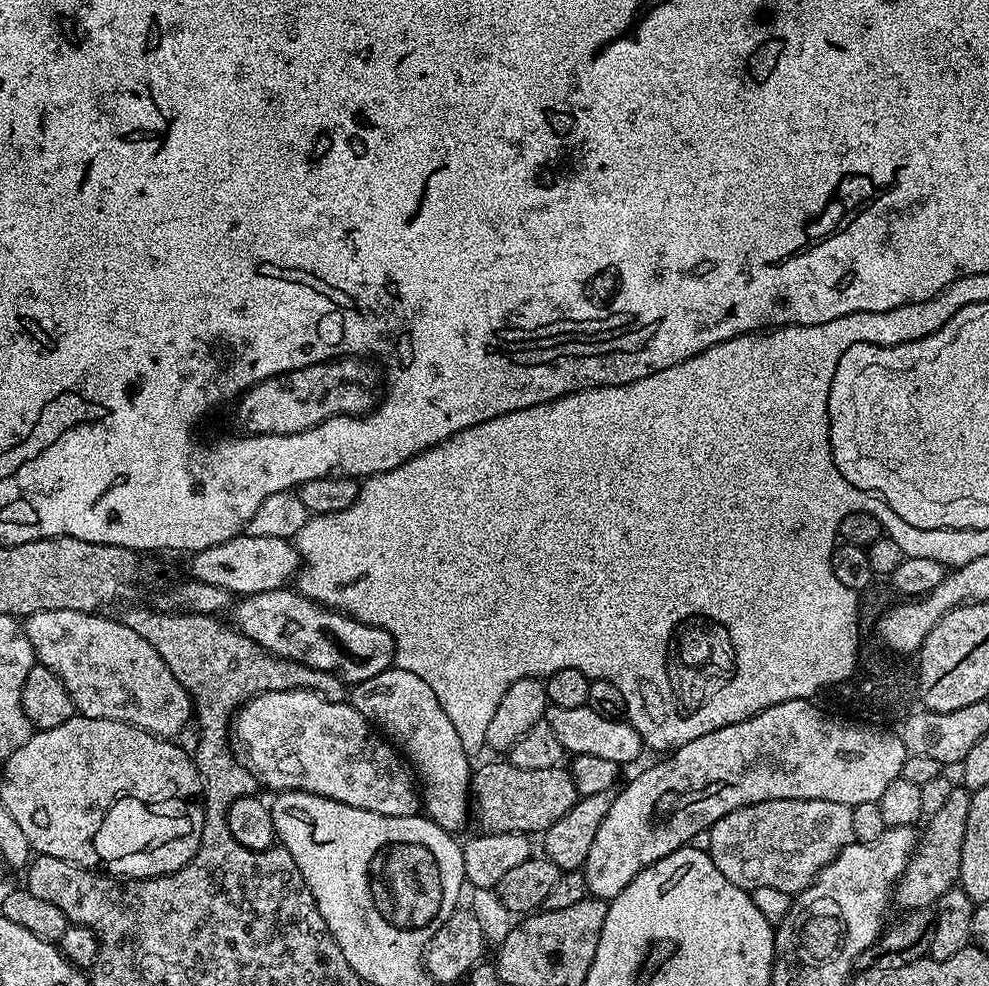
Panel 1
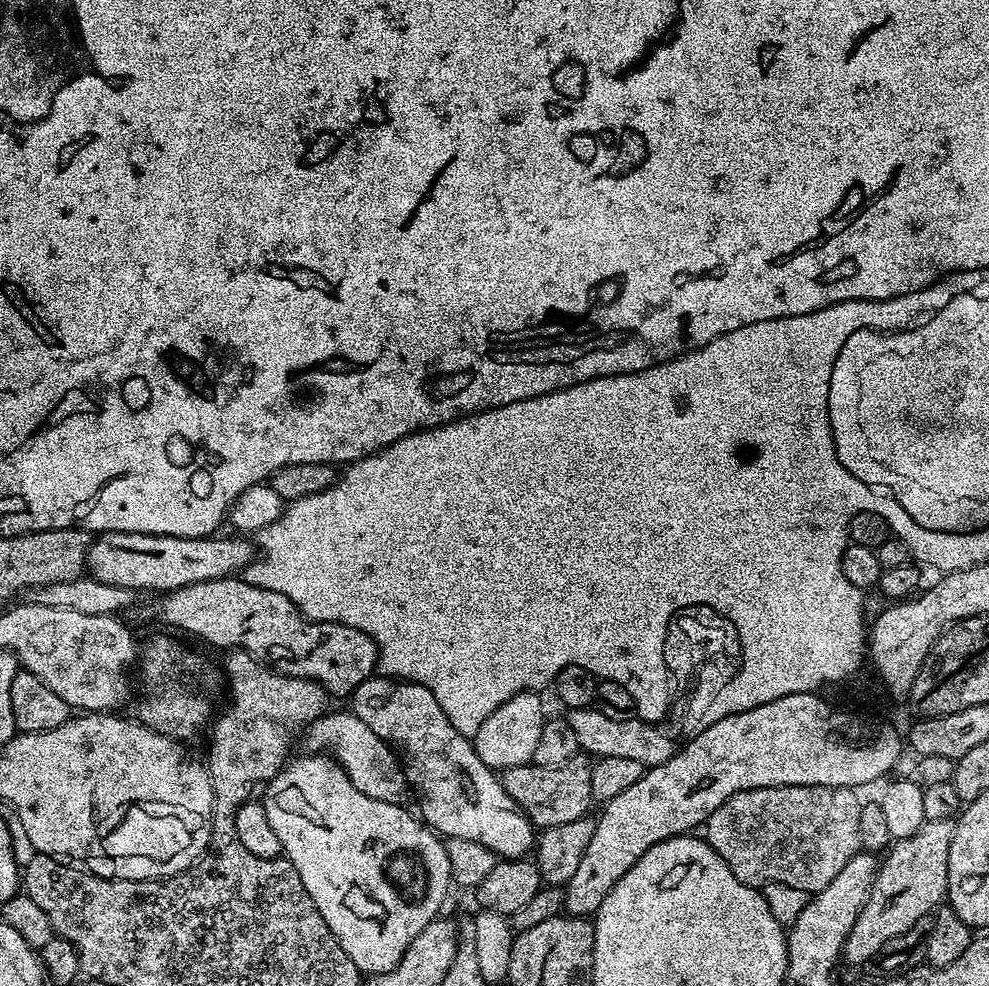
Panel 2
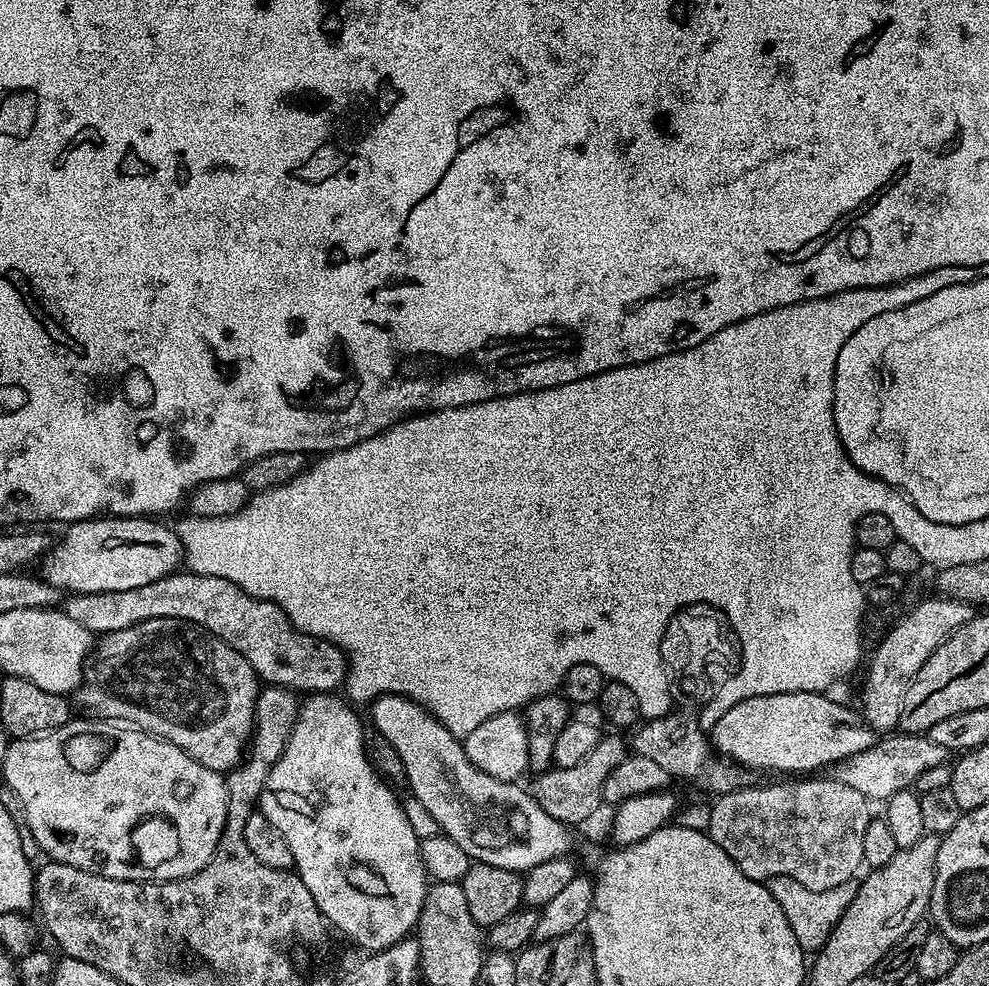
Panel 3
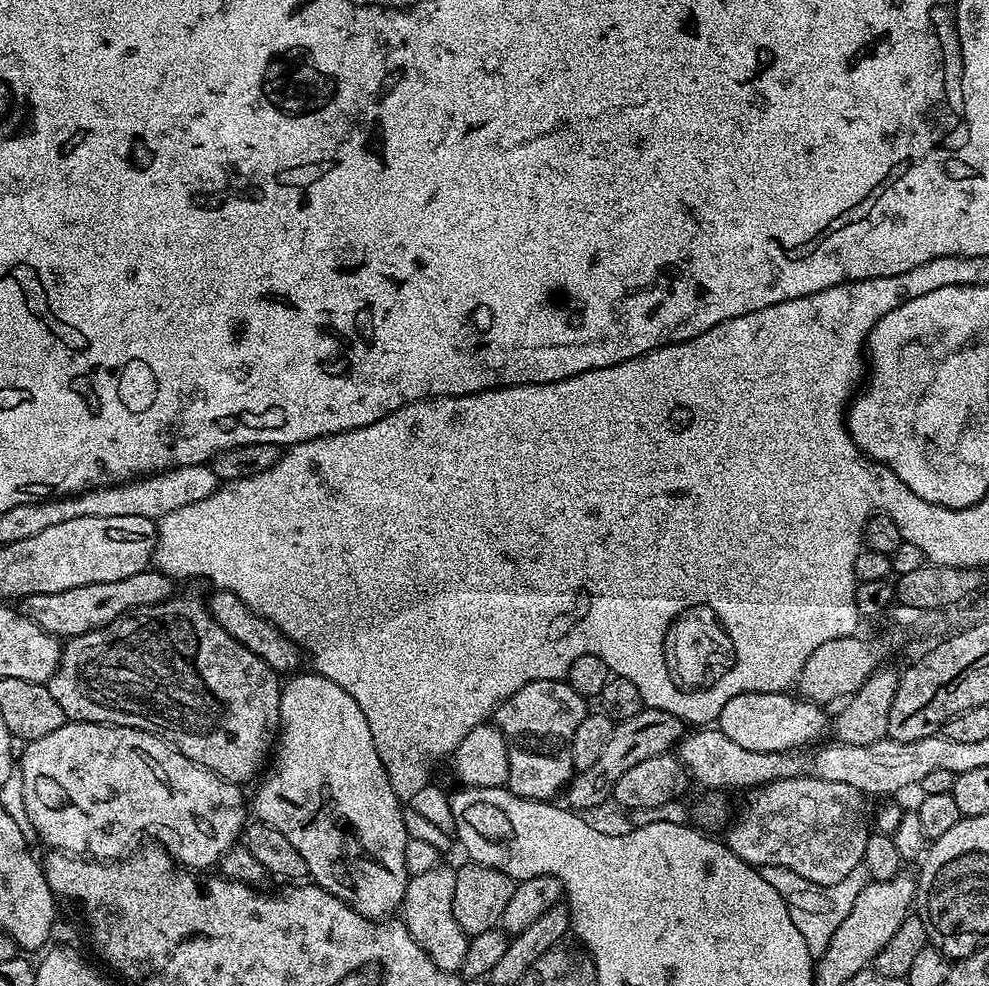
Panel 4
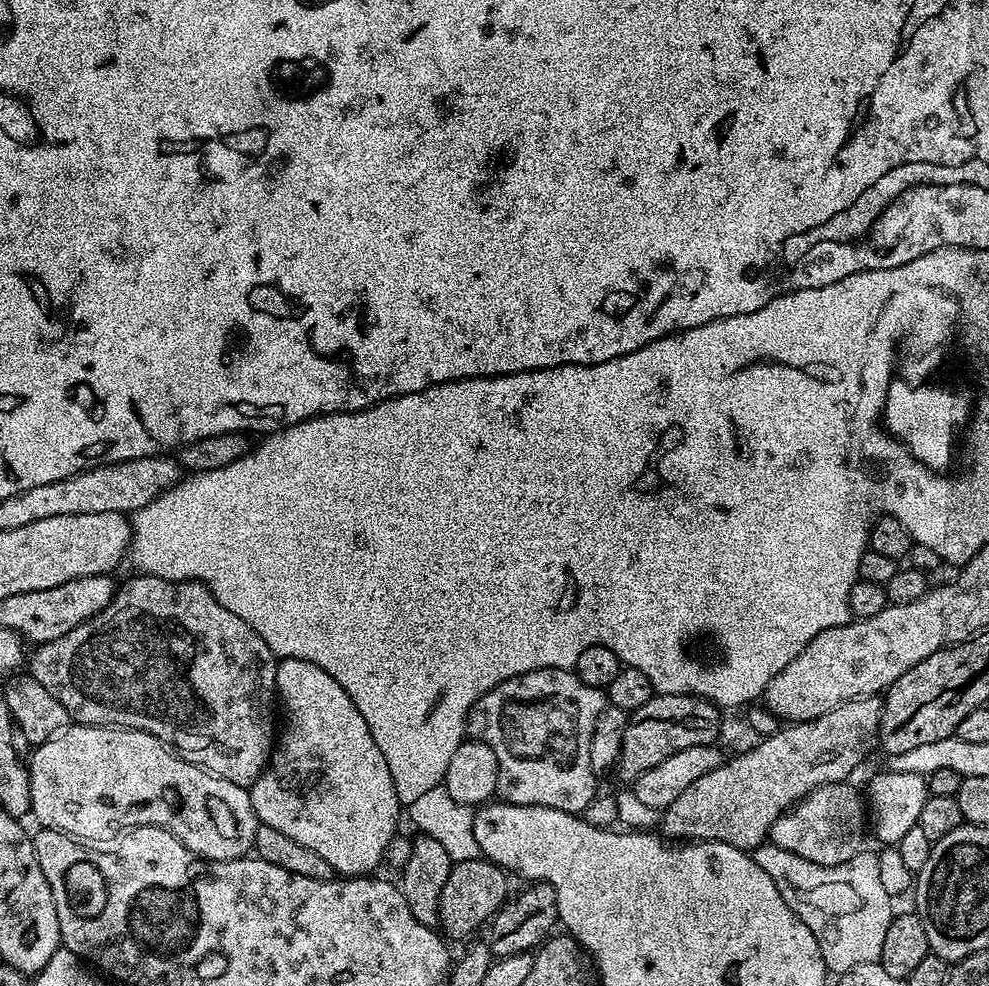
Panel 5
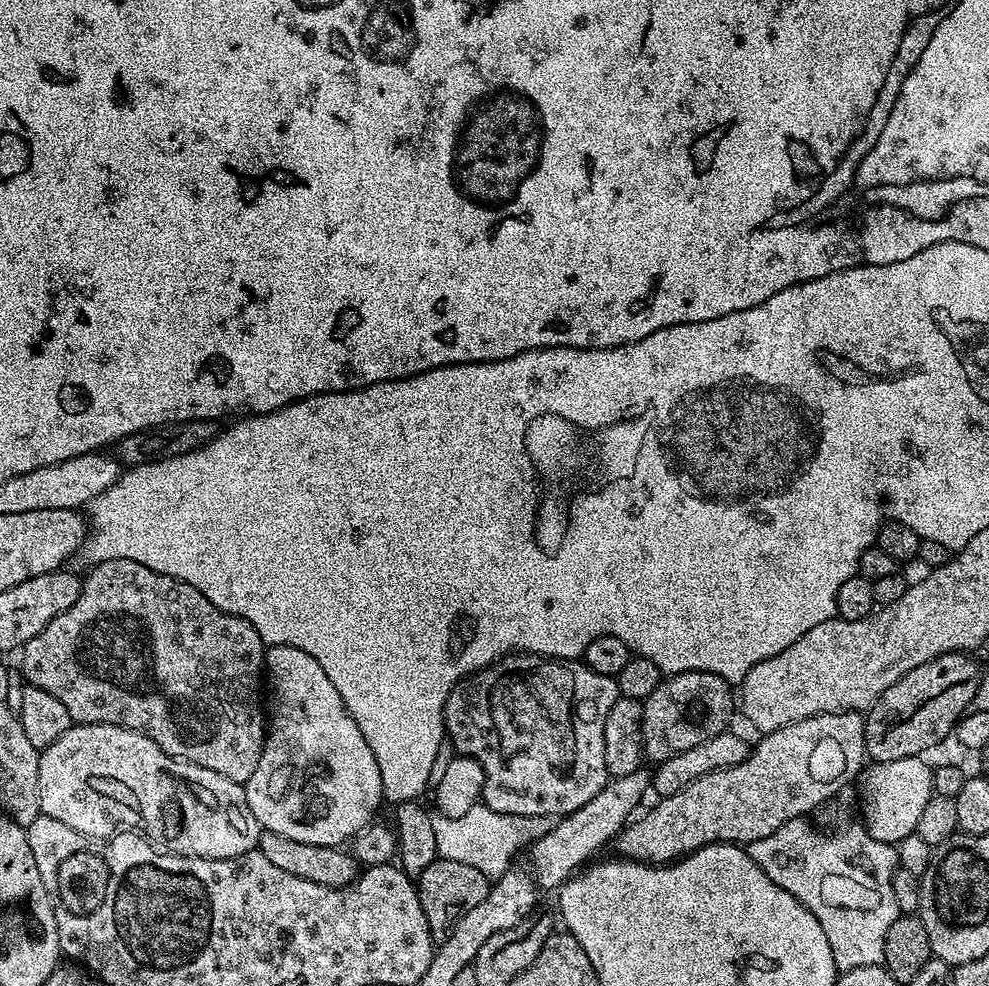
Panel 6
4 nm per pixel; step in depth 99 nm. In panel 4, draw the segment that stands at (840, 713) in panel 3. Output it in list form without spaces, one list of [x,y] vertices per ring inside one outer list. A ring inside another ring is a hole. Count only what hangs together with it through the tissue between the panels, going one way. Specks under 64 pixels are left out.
[[[787,691],[738,694],[730,698],[726,706],[722,706],[718,727],[726,734],[726,738],[738,742],[738,746],[743,746],[746,750],[785,754],[800,750],[796,748],[814,743],[827,728],[829,731],[830,716],[824,713],[827,711],[821,705],[788,695],[792,694]]]

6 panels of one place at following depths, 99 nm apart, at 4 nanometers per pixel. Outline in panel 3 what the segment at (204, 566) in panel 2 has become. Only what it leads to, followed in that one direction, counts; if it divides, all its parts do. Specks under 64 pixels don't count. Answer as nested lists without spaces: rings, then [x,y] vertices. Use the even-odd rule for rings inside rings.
[[[110,515],[69,523],[64,537],[57,544],[55,541],[39,561],[39,575],[66,594],[134,590],[134,586],[158,582],[158,578],[177,571],[184,559],[176,528],[160,523],[164,522],[147,516]]]

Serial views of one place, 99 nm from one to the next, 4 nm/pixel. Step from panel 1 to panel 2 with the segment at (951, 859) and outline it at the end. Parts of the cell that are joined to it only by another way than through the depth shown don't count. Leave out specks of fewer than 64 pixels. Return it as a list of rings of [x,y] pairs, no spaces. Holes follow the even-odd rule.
[[[925,820],[918,834],[895,841],[879,861],[872,888],[844,943],[843,963],[864,964],[876,956],[898,934],[906,934],[918,918],[935,913],[948,895],[950,842],[954,842],[955,820]]]

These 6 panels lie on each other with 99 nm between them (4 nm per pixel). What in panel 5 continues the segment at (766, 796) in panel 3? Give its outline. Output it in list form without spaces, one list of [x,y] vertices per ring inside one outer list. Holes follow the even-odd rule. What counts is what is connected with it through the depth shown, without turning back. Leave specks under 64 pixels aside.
[[[848,782],[827,784],[799,800],[774,822],[771,843],[818,866],[838,866],[857,856],[862,850],[864,828],[866,832],[866,804],[861,793],[859,796],[850,785]]]

